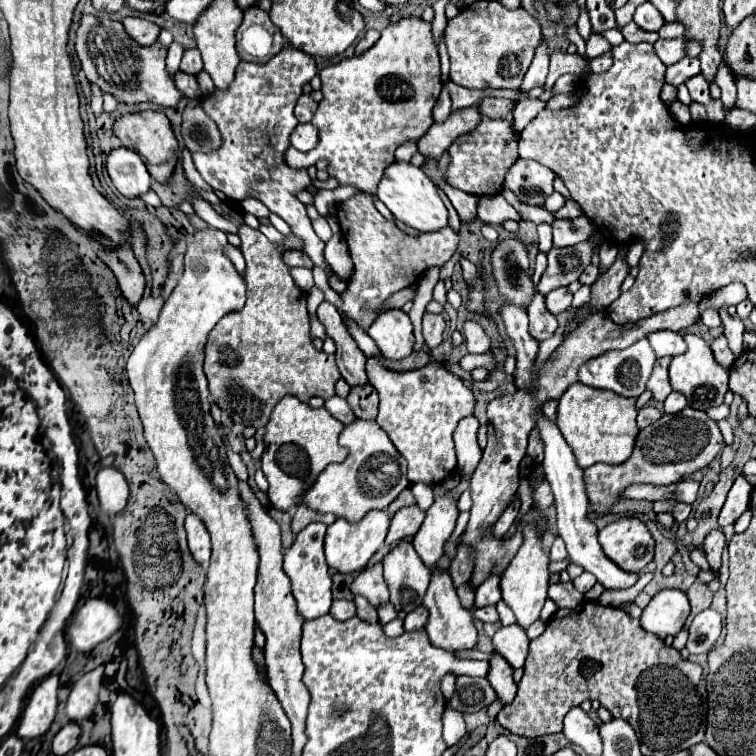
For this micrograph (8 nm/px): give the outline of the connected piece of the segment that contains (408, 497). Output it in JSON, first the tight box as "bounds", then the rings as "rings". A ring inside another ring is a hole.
{"bounds":[387,487,415,515],"rings":[[[407,487],[389,507],[387,507],[387,511],[393,515],[397,509],[401,509],[401,507],[409,507],[409,505],[415,505],[415,497],[413,497],[413,493],[411,493],[411,489]]]}

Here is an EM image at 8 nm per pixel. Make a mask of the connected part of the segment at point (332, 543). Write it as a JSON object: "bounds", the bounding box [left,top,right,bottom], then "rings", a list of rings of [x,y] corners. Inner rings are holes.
{"bounds":[325,511,391,573],"rings":[[[369,511],[361,521],[357,523],[349,523],[345,519],[337,519],[333,525],[327,527],[327,535],[325,535],[325,557],[327,563],[341,571],[341,573],[353,573],[353,571],[361,571],[365,569],[367,561],[375,555],[375,551],[383,545],[387,529],[391,523],[391,515],[387,511]]]}

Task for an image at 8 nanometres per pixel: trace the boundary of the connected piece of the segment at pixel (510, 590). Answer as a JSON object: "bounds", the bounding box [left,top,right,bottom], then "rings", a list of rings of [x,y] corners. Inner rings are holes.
{"bounds":[499,523,549,629],"rings":[[[525,523],[523,525],[523,543],[517,551],[517,555],[511,559],[507,569],[501,573],[499,589],[503,601],[513,609],[517,623],[527,629],[533,621],[539,619],[539,611],[547,599],[547,587],[549,587],[549,555],[543,551],[541,545],[541,535],[537,533],[535,523]]]}

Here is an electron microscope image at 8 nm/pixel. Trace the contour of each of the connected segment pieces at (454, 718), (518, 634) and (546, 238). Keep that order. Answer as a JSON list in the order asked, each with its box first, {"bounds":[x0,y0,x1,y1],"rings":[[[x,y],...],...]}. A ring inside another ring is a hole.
[{"bounds":[442,709,467,747],"rings":[[[445,709],[442,716],[443,723],[443,739],[445,743],[451,747],[455,743],[459,743],[459,739],[467,733],[463,715],[455,709]]]},{"bounds":[493,625,529,669],"rings":[[[519,625],[501,627],[493,637],[495,651],[501,653],[513,669],[523,667],[527,651],[529,651],[529,637]]]},{"bounds":[537,223,553,253],"rings":[[[541,223],[537,227],[537,233],[539,233],[539,251],[547,253],[553,247],[553,243],[551,243],[551,227],[547,223]]]}]

